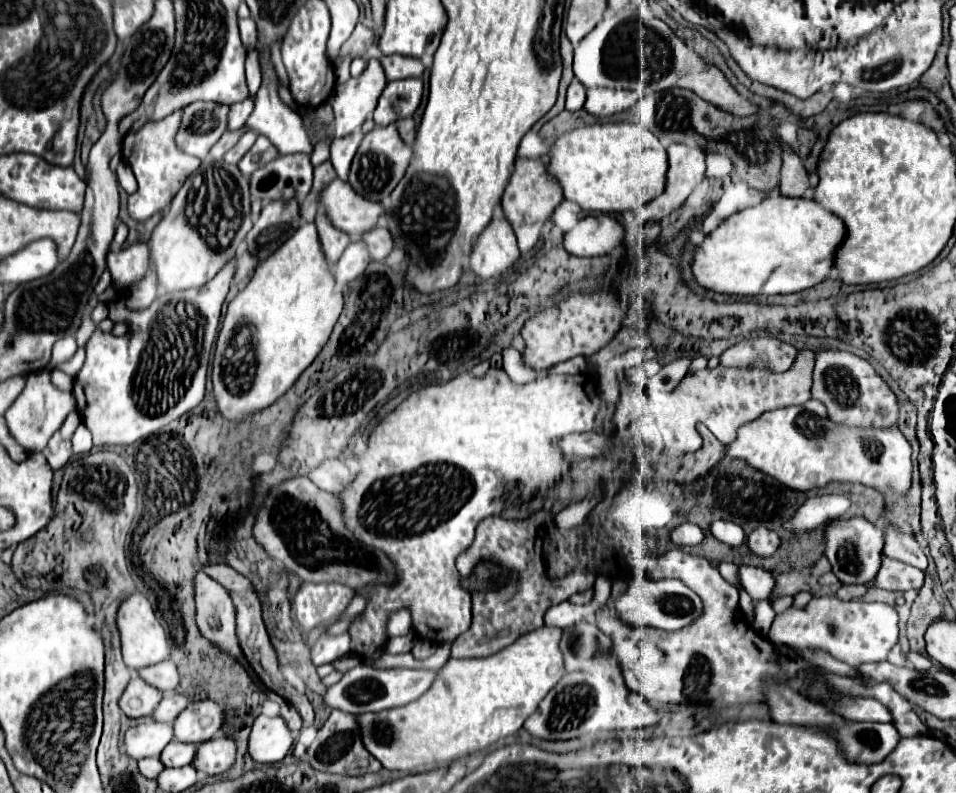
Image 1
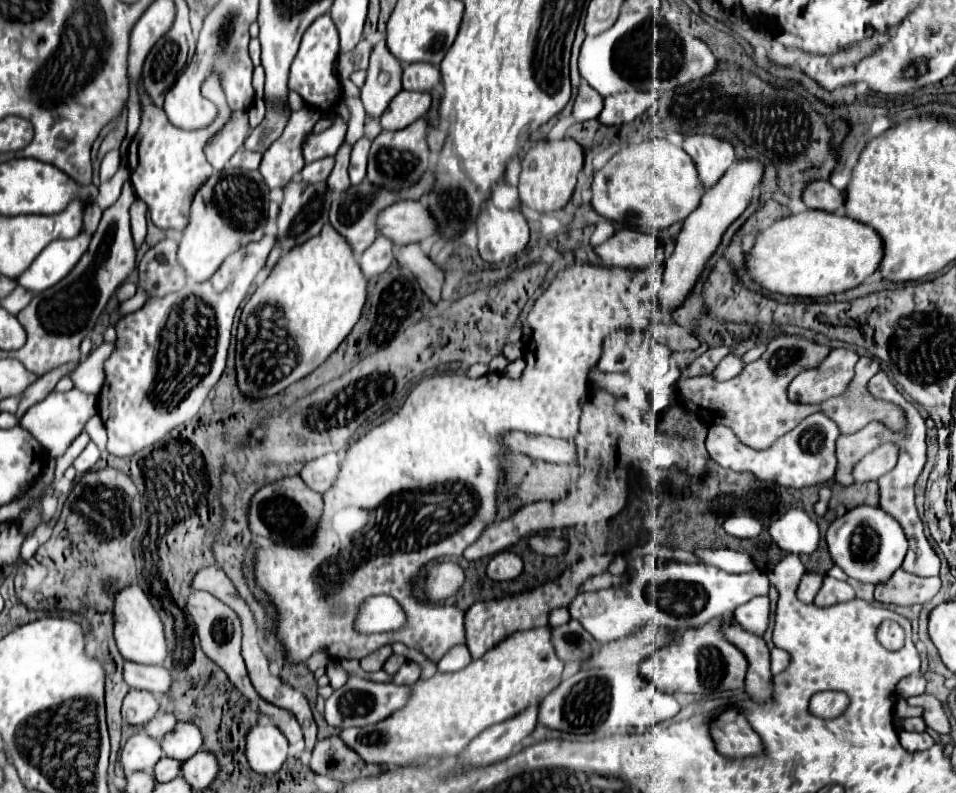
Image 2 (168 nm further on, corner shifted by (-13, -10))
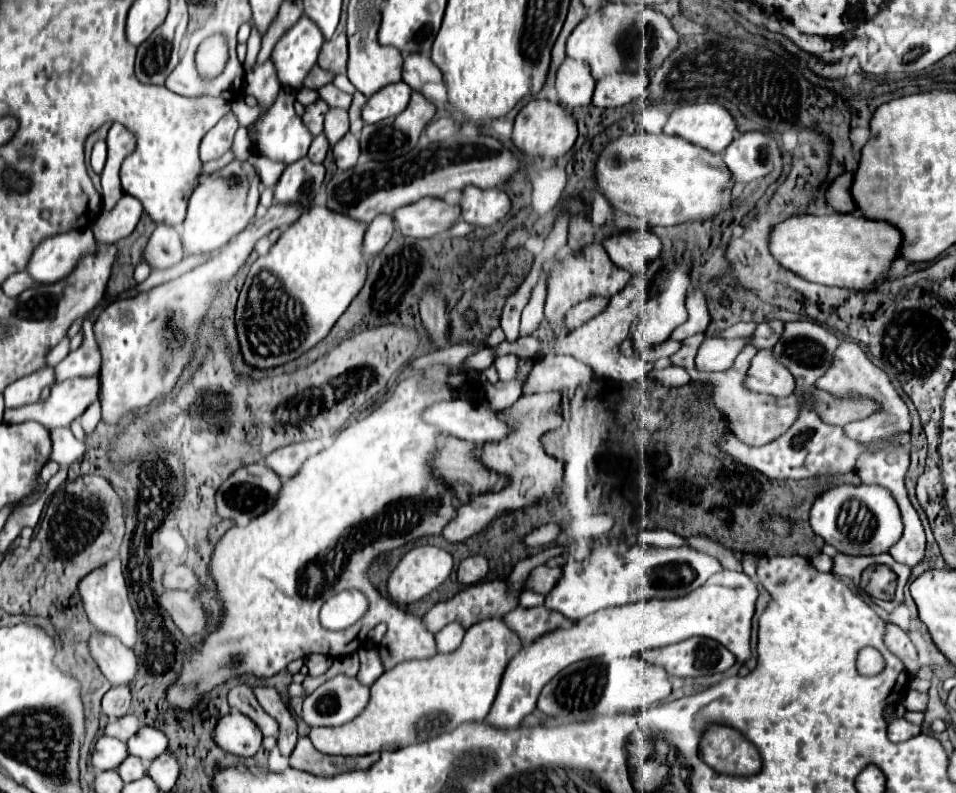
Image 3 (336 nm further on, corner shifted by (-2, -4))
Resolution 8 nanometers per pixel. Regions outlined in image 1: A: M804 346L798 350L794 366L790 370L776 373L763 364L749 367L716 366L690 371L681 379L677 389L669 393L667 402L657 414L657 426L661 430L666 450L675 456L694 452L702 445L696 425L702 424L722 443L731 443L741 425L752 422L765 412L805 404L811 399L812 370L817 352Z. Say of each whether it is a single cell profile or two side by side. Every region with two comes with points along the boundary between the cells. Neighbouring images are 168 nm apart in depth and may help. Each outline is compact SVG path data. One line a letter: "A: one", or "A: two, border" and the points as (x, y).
A: one

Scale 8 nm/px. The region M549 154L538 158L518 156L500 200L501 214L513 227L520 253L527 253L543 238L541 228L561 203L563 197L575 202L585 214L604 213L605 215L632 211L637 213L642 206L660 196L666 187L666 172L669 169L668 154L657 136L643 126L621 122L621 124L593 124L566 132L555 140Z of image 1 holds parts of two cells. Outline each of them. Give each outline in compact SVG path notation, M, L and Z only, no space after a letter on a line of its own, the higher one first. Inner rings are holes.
M629 122L585 125L557 138L550 150L548 172L557 178L564 198L578 204L585 214L637 213L637 208L641 211L642 206L649 204L665 190L666 172L669 169L668 154L657 136L643 126Z
M543 154L538 158L525 158L518 156L515 159L513 169L509 177L509 183L505 187L500 200L501 214L513 227L520 253L527 253L535 244L543 238L541 228L546 222L549 224L550 216L563 200L564 193L560 188L557 178L548 172L550 155Z

